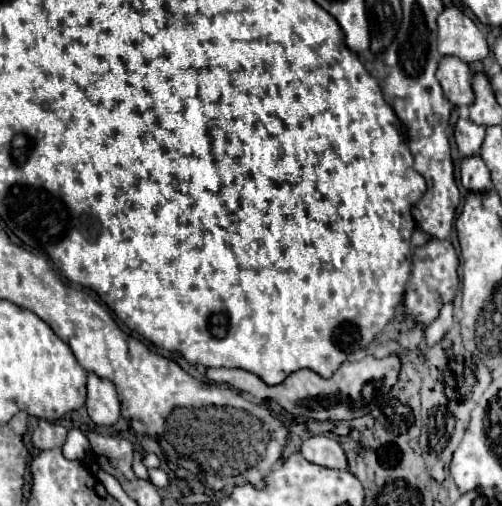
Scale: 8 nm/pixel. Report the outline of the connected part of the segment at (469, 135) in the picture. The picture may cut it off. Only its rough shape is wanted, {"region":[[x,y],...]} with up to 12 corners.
{"region":[[459,117],[455,141],[459,153],[479,153],[485,127]]}

